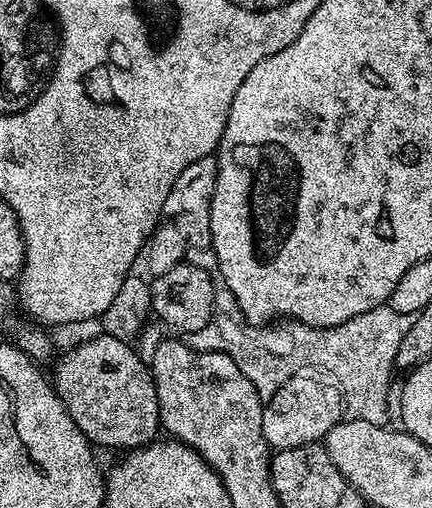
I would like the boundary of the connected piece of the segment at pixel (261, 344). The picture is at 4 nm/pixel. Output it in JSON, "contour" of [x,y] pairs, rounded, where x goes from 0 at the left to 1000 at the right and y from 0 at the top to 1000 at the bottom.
{"contour":[[[514,549],[495,555],[498,618],[491,642],[456,656],[461,687],[495,689],[507,683],[525,693],[556,720],[556,728],[593,760],[606,789],[618,791],[669,746],[701,728],[748,724],[766,750],[787,758],[792,801],[815,827],[840,827],[891,837],[907,819],[903,738],[917,732],[917,697],[935,657],[954,648],[961,618],[926,618],[898,602],[863,606],[824,626],[806,626],[775,646],[725,646],[690,630],[669,626],[623,642],[590,642],[569,636],[553,620],[542,583]]]}

